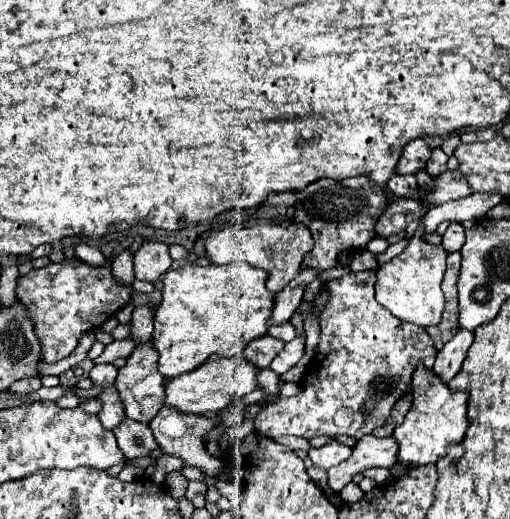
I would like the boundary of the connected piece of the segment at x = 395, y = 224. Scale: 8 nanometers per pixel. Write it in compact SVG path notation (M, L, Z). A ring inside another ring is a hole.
M395 199L389 203L389 209L385 209L385 213L379 217L375 231L379 237L389 239L391 235L397 235L397 229L401 229L401 233L405 233L407 225L411 221L415 221L417 217L421 219L425 213L427 213L427 209L423 205L419 205L417 201Z

